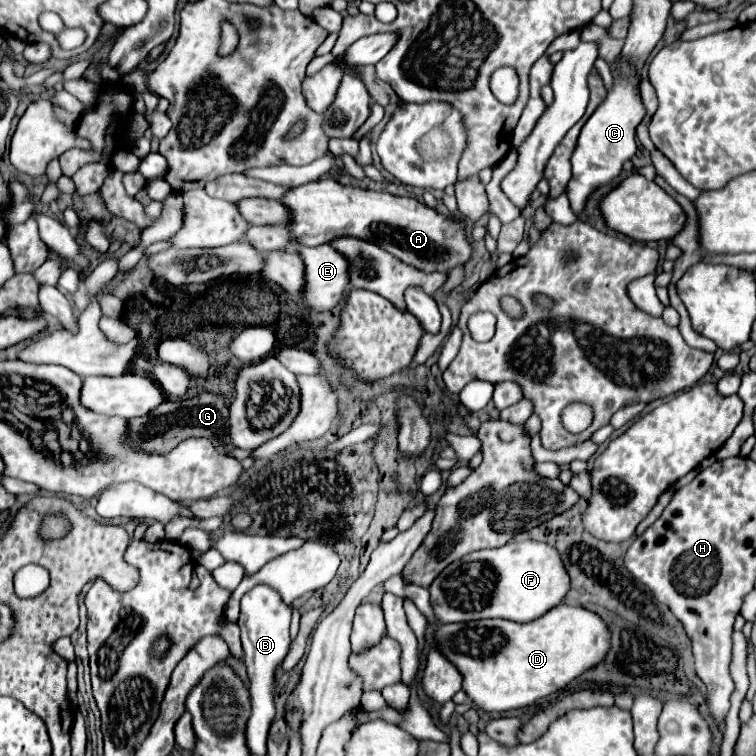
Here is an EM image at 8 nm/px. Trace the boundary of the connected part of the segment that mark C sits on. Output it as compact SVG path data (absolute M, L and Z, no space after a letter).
M620 57L616 59L616 63L618 63L618 69L624 79L614 79L612 91L608 93L604 103L592 113L592 117L582 127L576 151L572 153L572 179L568 183L566 193L568 193L570 207L576 217L580 217L584 213L588 197L600 185L616 179L622 171L622 165L628 159L632 159L636 153L636 127L646 113L640 97L636 95L636 85L640 83L640 79L626 63L622 63Z

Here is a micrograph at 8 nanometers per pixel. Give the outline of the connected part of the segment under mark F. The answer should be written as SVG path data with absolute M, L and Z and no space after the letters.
M512 541L498 549L480 549L470 555L464 555L456 563L448 565L440 577L430 585L430 599L440 623L466 623L476 619L502 617L510 621L534 621L548 613L552 607L560 605L570 591L570 575L562 563L562 557L556 547L542 541Z

